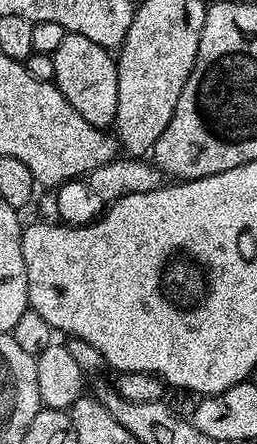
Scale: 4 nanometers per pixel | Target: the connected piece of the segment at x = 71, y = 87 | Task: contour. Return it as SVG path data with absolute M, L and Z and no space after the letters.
M66 33L60 42L60 47L52 54L56 75L53 84L58 90L100 130L113 126L116 119L116 91L118 90L118 62L112 56L111 50L92 43L92 39L84 39L84 35Z

